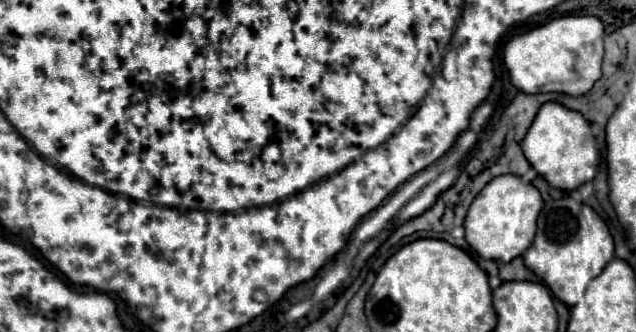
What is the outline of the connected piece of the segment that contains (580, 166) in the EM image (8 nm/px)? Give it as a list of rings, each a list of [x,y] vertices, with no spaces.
[[[544,103],[540,107],[522,141],[522,151],[536,173],[562,191],[574,191],[582,183],[592,181],[596,175],[598,151],[588,121],[578,111],[570,111],[558,103]]]

